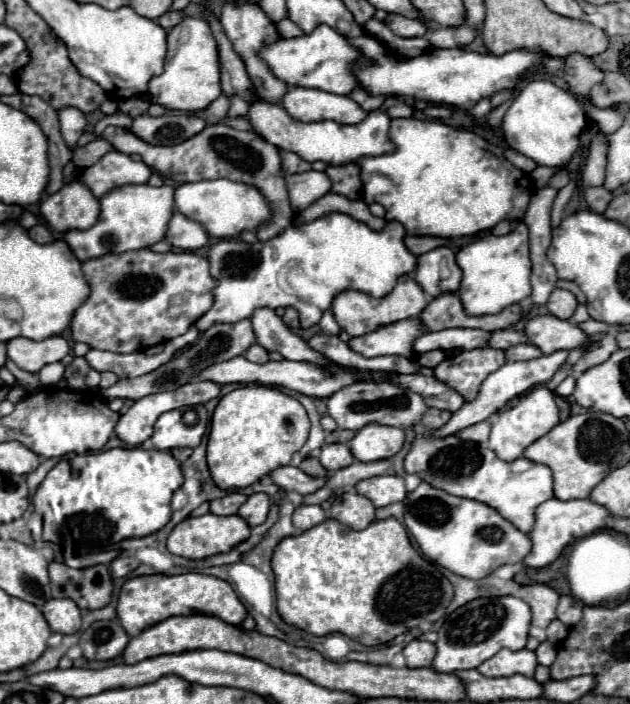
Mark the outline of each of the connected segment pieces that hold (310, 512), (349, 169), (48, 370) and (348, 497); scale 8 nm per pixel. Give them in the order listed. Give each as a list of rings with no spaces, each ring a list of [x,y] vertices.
[[[299,505],[293,511],[293,525],[301,531],[307,531],[327,519],[325,511],[319,505]]]
[[[349,163],[349,165],[329,165],[327,167],[327,175],[333,183],[331,191],[333,193],[341,193],[349,199],[361,199],[363,197],[363,185],[361,185],[361,177],[359,177],[359,165],[357,163]]]
[[[61,361],[45,365],[45,369],[39,371],[39,381],[45,387],[53,387],[53,385],[57,385],[63,379],[63,373],[65,373],[65,365]]]
[[[347,491],[331,505],[331,517],[351,529],[365,529],[375,521],[375,505],[357,491]]]

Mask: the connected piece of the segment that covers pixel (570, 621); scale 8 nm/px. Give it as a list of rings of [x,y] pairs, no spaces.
[[[563,595],[557,607],[557,619],[567,627],[573,627],[577,625],[577,621],[581,621],[581,615],[583,615],[581,611],[583,611],[583,605],[579,601],[575,601],[571,595]]]

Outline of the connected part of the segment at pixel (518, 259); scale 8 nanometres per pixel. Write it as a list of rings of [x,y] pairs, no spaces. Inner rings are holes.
[[[523,221],[503,237],[481,233],[477,241],[465,245],[457,253],[457,265],[463,271],[459,297],[469,315],[493,315],[513,303],[521,303],[531,295],[531,259],[529,259],[529,229]]]

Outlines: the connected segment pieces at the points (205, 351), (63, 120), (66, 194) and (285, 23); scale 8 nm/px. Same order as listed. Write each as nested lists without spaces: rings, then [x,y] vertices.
[[[245,319],[245,321],[239,321],[239,323],[231,323],[231,325],[223,325],[223,323],[217,323],[217,325],[211,325],[203,335],[199,335],[199,339],[173,355],[173,359],[165,365],[161,365],[159,369],[143,375],[143,377],[137,377],[137,379],[121,379],[117,381],[113,387],[109,389],[103,389],[101,391],[101,397],[105,401],[111,401],[115,397],[121,397],[121,399],[141,399],[145,395],[151,395],[151,393],[161,393],[161,391],[173,391],[173,389],[179,389],[181,385],[185,383],[191,383],[191,381],[199,381],[199,373],[215,363],[221,363],[221,361],[227,361],[227,359],[233,359],[237,355],[243,355],[251,345],[255,343],[255,337],[253,337],[253,327],[251,327],[251,321]]]
[[[63,107],[57,111],[59,115],[59,127],[61,127],[61,135],[67,141],[69,147],[77,145],[77,139],[81,137],[83,129],[85,129],[85,115],[83,111],[79,111],[77,107]]]
[[[73,179],[61,191],[41,201],[41,215],[49,227],[59,233],[69,229],[89,229],[97,223],[99,213],[99,199],[93,197],[89,187],[79,179]]]
[[[289,19],[279,21],[279,23],[277,23],[277,31],[279,31],[279,35],[281,35],[283,39],[291,39],[291,37],[301,37],[301,35],[303,35],[303,31],[301,31],[293,21],[289,21]]]

